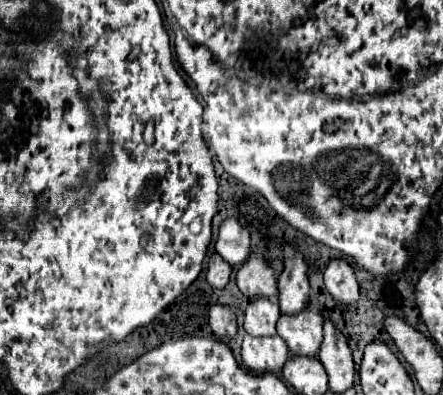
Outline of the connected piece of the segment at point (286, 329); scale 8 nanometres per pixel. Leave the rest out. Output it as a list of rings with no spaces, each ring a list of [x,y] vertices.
[[[304,309],[298,315],[282,315],[278,319],[278,335],[286,341],[292,355],[316,357],[322,347],[324,319],[312,309]]]

